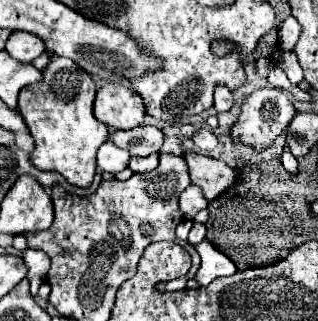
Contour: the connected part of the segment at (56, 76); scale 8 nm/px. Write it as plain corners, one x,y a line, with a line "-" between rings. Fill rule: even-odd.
51,56
49,68
43,70
43,80
31,84
19,94
19,112
35,140
31,164
45,172
59,172
69,184
89,188
95,176
95,154
107,142
107,126
93,116
95,84
91,76
73,60

